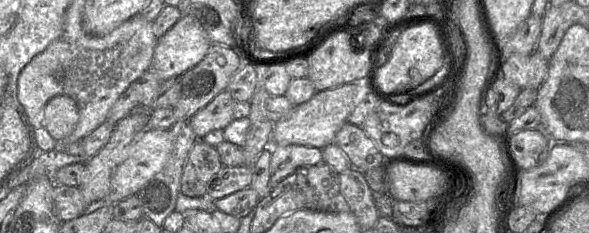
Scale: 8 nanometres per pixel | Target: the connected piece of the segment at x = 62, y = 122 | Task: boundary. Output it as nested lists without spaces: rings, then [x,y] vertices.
[[[67,95],[51,98],[42,113],[42,125],[57,142],[69,136],[79,121],[78,107]]]

